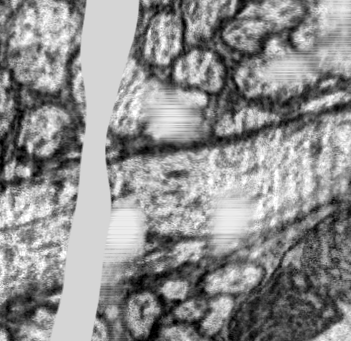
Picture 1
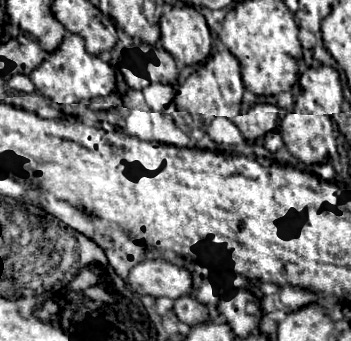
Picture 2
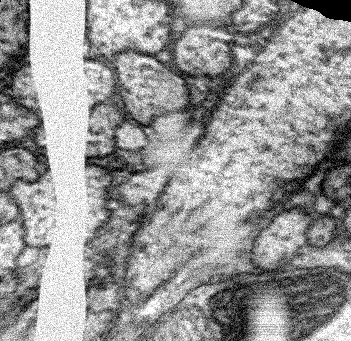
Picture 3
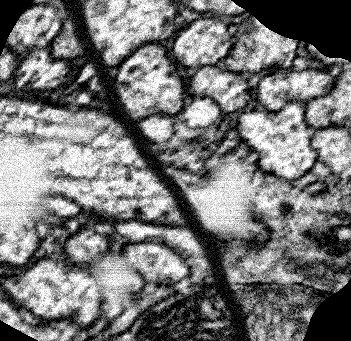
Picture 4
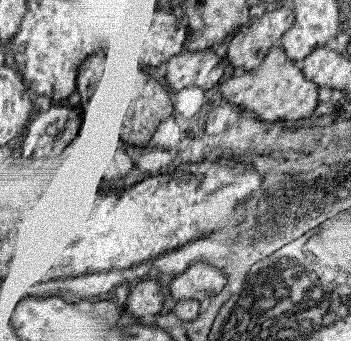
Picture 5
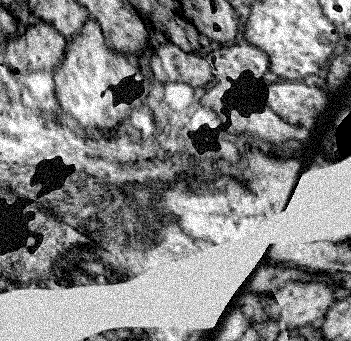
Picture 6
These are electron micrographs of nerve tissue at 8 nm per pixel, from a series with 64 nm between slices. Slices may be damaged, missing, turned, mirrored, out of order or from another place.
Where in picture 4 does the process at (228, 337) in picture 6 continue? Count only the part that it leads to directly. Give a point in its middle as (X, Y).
(87, 245)

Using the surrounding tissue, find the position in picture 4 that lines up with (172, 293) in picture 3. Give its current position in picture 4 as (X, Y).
(236, 272)

